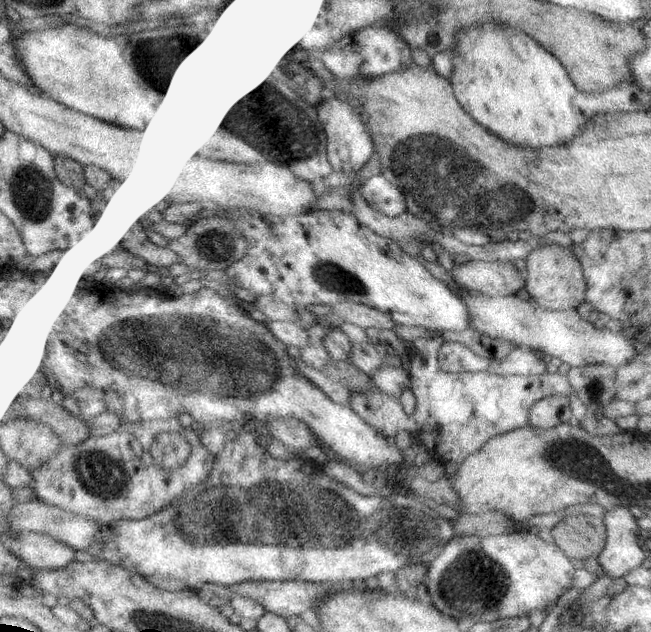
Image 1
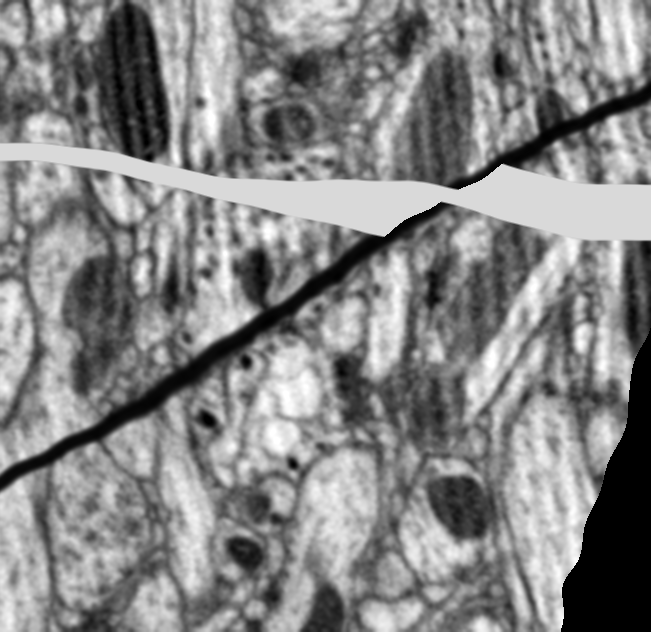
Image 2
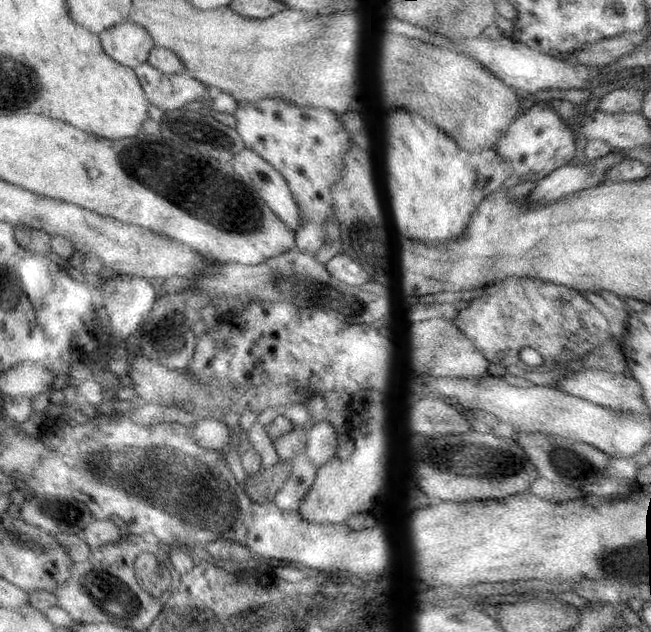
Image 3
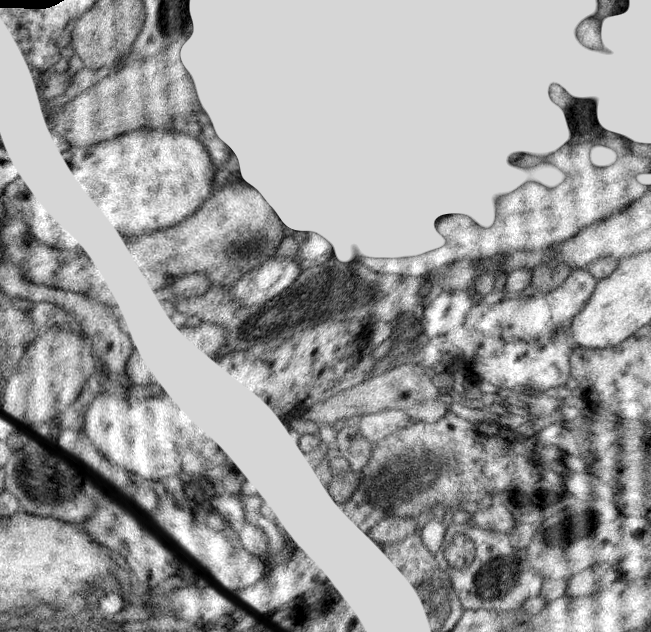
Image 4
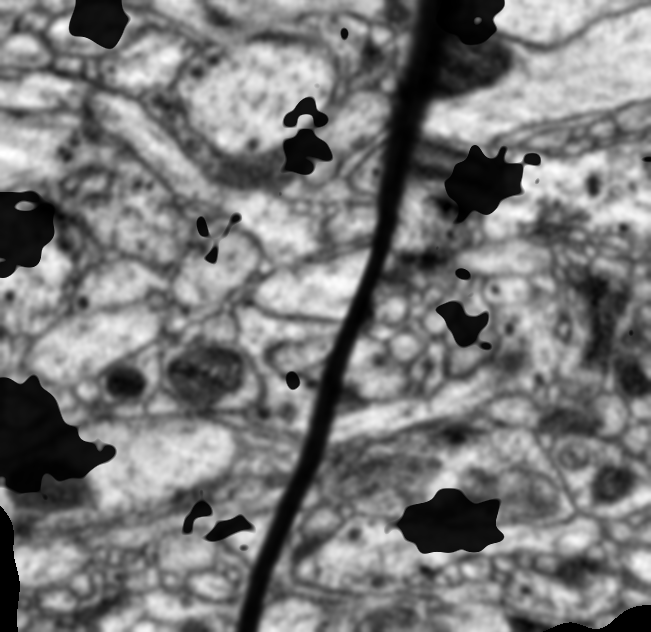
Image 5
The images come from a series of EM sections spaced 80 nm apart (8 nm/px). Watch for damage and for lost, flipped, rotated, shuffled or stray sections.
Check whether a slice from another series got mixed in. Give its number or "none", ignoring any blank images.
none

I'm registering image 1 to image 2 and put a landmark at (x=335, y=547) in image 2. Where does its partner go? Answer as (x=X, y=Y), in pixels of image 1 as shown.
(x=569, y=477)

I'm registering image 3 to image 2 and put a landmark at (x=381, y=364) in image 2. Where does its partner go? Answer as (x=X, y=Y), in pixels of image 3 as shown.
(x=361, y=549)

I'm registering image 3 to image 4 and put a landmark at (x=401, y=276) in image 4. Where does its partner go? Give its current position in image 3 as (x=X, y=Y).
(x=209, y=263)

